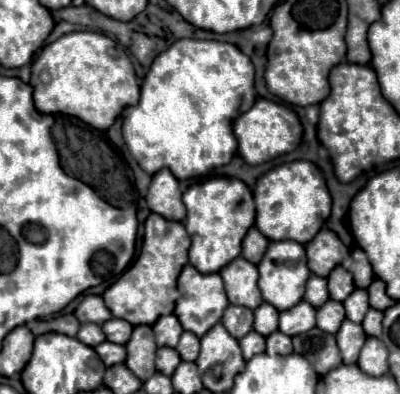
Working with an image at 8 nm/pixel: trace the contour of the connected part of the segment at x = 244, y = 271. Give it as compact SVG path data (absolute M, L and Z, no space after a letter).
M243 256L235 258L229 266L225 266L221 272L221 278L225 282L225 290L227 290L227 298L231 304L237 306L245 306L255 310L257 306L261 306L263 298L257 286L257 266L247 262Z

